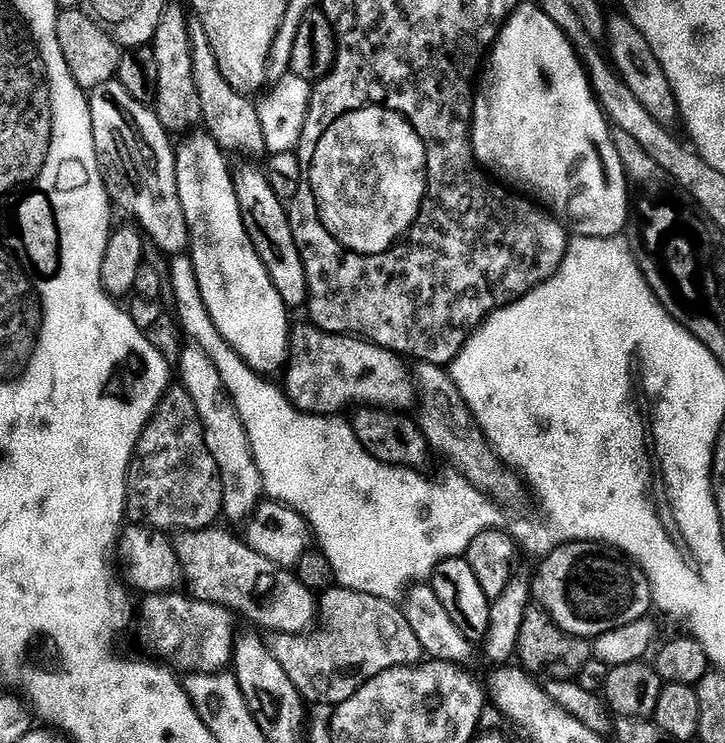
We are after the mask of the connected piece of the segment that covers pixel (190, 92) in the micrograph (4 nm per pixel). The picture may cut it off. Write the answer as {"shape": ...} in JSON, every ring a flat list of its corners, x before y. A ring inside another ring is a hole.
{"shape":[[176,2,169,3,163,20,156,31,154,51,158,62,158,86,154,111,162,126,169,134,188,134,201,123,204,111,196,79,194,78,194,58,192,57,192,34,190,23]]}

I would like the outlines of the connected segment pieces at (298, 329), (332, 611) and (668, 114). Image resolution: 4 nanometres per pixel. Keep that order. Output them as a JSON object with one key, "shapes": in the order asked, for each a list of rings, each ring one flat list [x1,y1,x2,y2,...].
{"shapes":[[[297,323,291,329,290,359,286,365,288,377,282,383,282,388,300,411,317,416,340,414,343,413,343,408,351,409,353,405,408,410,415,400,417,403,418,389,413,373,403,363,407,364,397,353,388,348,379,348,369,340,361,340,359,336,335,336,332,332,323,332,311,323]],[[332,586,332,589,318,600,318,620,324,623,326,634,316,632,301,635,277,635,270,647,282,670,290,674,290,682,300,691,305,701,326,706,330,700,346,702,368,680,372,680,391,668,415,666,425,659,426,653,418,642,418,634,410,626,405,609,399,603,378,598,359,590]],[[619,15,614,18,612,16,606,24,608,40,612,43,611,63,625,86,634,94,634,98,638,98,638,102,642,102,642,106,646,106,646,110,650,110,652,117,659,124,672,126,672,123,680,120,680,108,676,104,674,90,666,78,666,70,662,70,662,62,658,62,650,42,646,42,646,38,638,30,638,26,634,26,627,15]]]}

